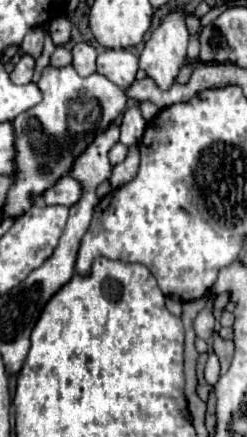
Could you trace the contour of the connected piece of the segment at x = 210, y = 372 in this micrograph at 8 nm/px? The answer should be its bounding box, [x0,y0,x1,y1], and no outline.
[205,354,219,384]

